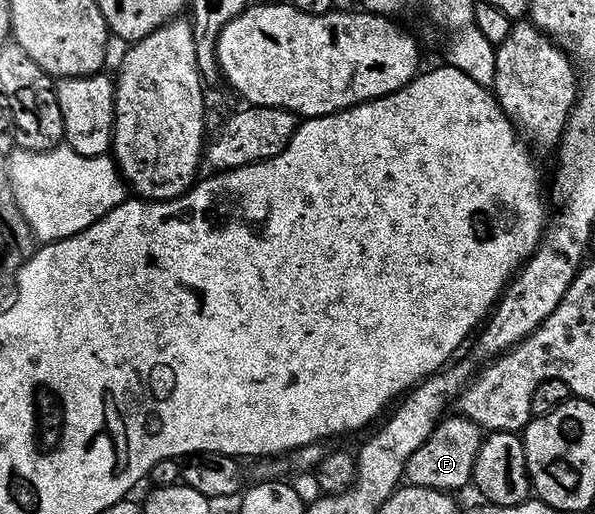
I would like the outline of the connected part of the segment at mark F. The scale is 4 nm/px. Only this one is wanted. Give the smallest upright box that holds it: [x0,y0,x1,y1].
[406,415,485,493]

